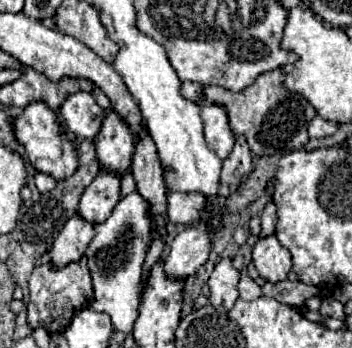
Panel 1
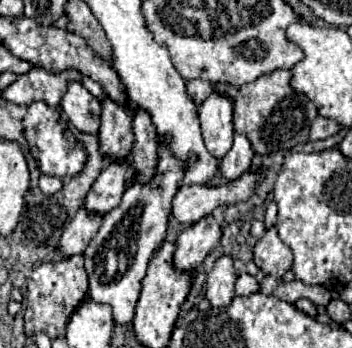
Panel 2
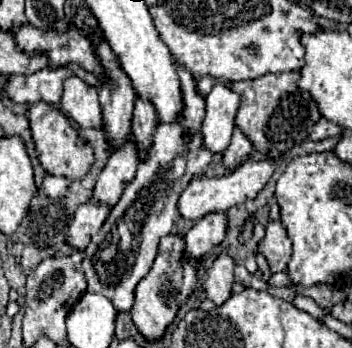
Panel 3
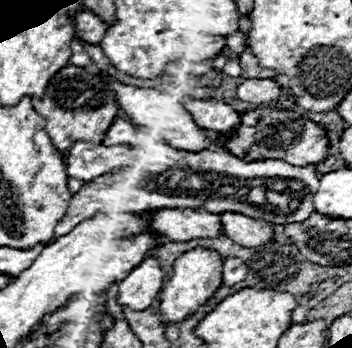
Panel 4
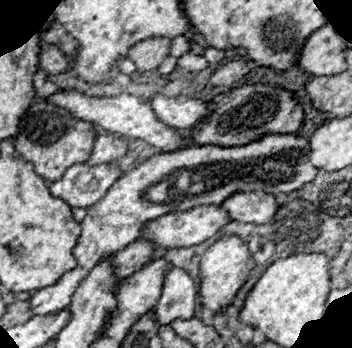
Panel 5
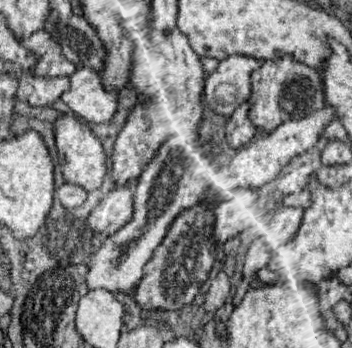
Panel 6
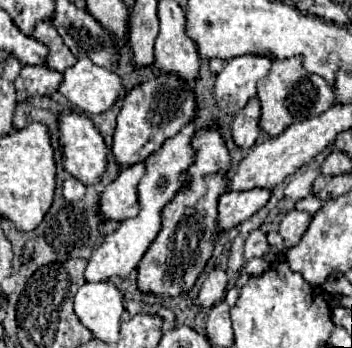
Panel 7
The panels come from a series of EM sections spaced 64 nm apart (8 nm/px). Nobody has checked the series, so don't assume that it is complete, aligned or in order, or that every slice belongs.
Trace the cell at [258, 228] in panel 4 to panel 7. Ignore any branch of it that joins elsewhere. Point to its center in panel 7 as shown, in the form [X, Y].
[119, 202]

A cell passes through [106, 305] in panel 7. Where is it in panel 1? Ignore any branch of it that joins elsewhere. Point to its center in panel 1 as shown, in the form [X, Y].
[89, 335]

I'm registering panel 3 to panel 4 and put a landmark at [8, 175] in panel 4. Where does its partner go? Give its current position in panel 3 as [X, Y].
[242, 21]

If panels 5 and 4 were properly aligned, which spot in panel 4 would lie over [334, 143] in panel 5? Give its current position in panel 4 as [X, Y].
[337, 192]

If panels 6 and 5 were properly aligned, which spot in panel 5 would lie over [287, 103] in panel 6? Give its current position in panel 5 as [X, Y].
[52, 131]

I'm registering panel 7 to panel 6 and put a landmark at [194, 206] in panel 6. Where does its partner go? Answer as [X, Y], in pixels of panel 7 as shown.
[191, 200]

